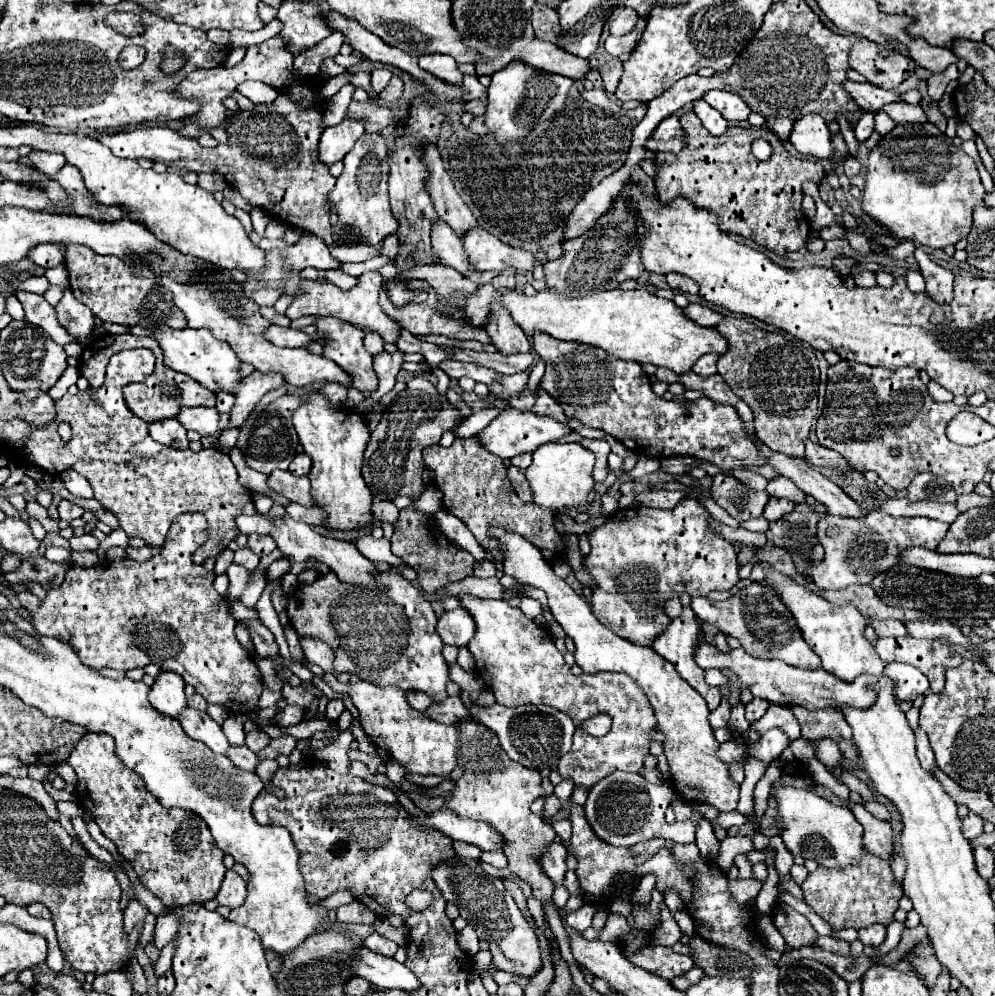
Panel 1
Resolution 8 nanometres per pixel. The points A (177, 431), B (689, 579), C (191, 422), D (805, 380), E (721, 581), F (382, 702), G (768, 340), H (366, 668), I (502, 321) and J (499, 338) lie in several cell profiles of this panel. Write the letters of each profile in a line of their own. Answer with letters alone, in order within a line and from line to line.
A
B E
C
D G
F
H
I J

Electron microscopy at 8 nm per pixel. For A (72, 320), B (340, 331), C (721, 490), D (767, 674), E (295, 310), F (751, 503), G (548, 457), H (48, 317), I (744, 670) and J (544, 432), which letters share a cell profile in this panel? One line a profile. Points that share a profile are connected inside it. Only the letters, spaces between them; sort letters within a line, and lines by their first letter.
A
B
C F
D I
E
G
H
J

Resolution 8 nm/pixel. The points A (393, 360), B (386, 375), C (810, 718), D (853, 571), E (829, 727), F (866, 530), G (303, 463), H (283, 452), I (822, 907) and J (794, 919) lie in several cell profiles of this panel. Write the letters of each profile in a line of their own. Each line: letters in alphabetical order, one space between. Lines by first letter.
A B
C E
D F
G
H
I
J

